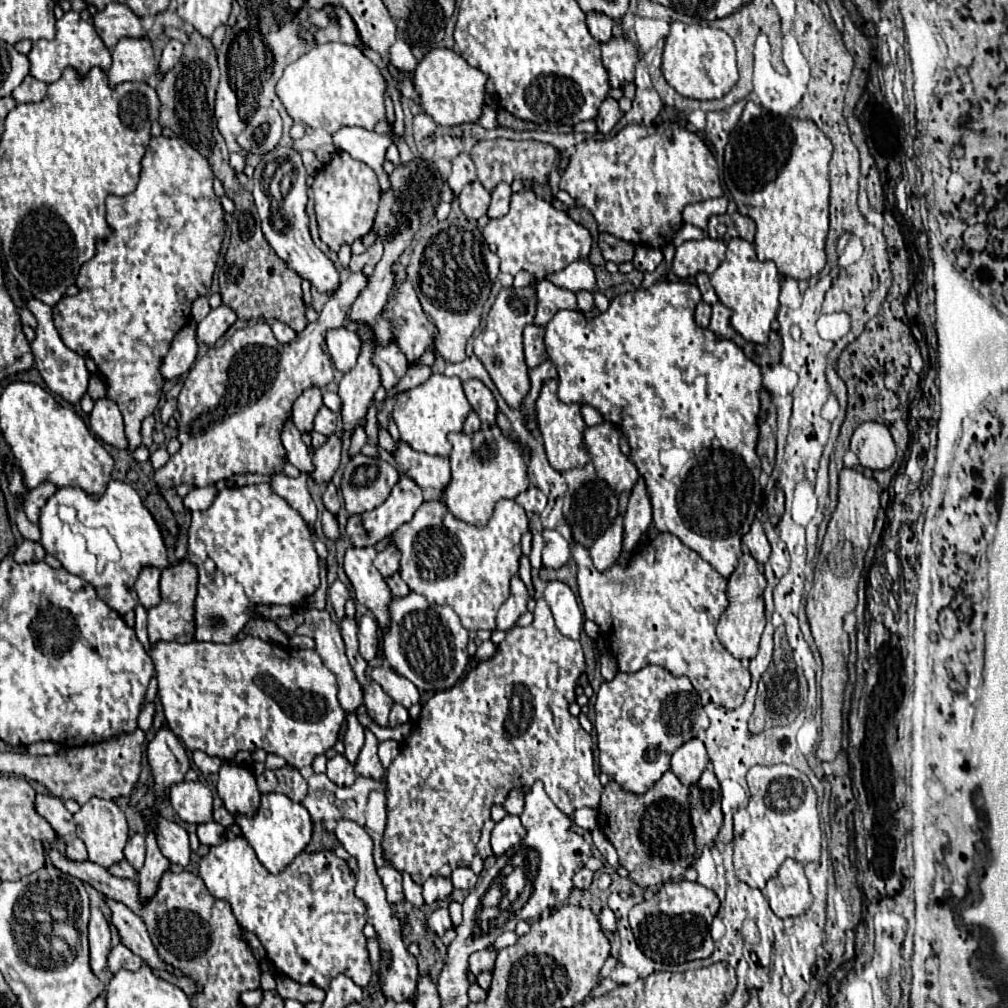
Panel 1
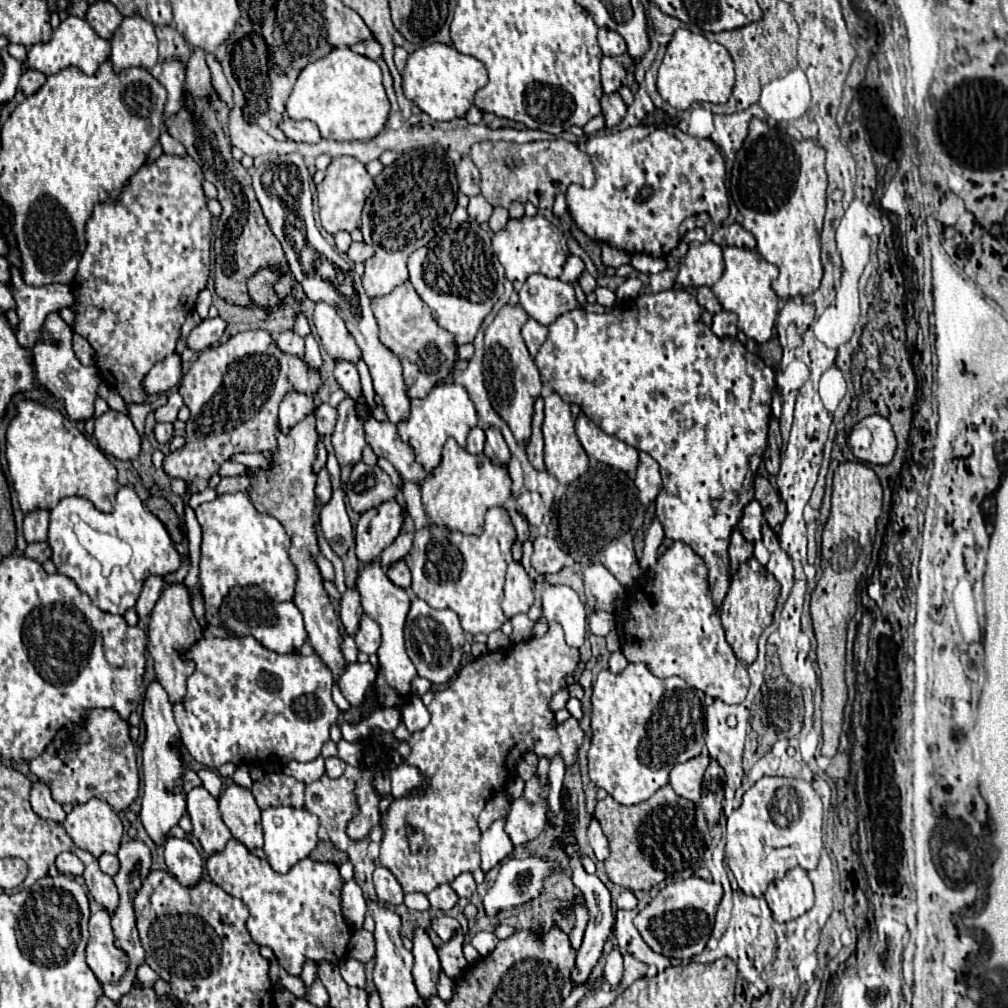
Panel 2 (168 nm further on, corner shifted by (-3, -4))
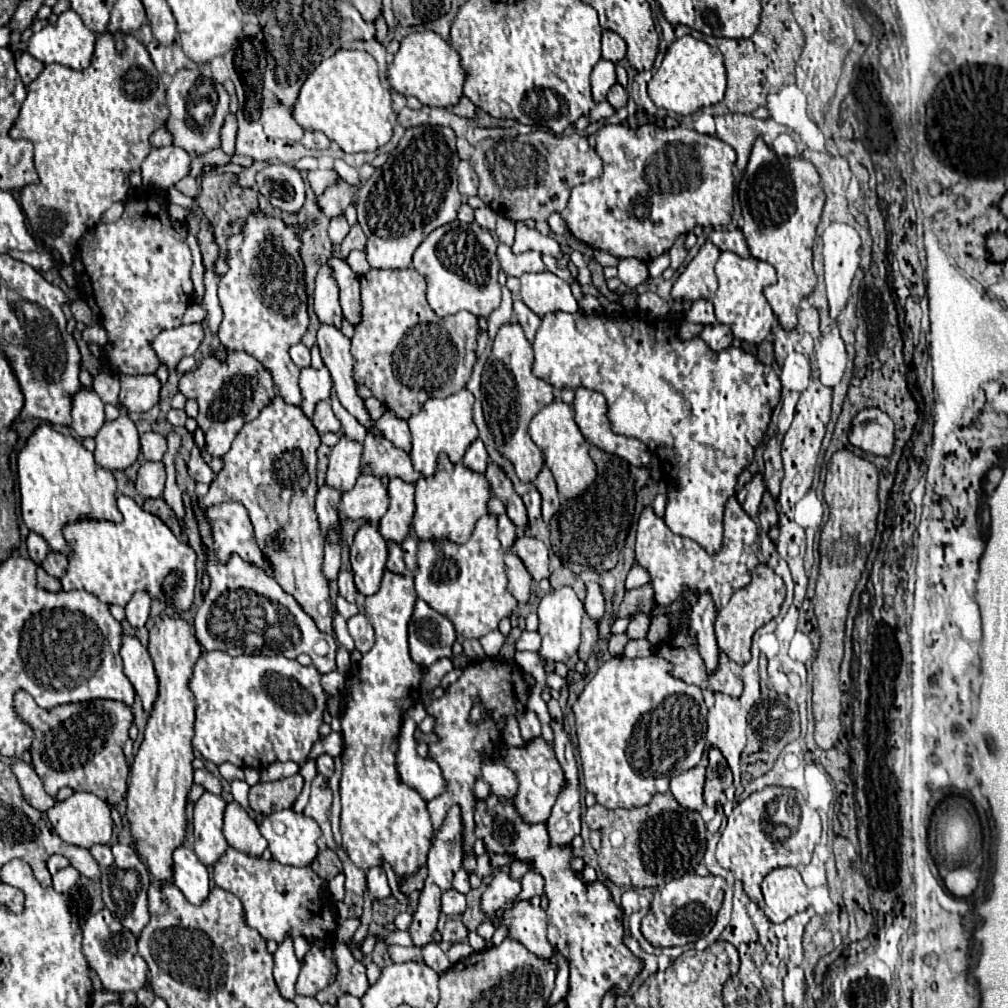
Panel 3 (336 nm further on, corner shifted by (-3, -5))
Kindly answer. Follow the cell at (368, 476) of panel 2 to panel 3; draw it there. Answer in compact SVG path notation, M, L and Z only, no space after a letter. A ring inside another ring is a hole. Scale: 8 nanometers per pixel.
M362 473L356 485L342 493L340 513L346 519L364 519L364 521L380 521L388 511L390 497L388 489L382 485L380 477Z

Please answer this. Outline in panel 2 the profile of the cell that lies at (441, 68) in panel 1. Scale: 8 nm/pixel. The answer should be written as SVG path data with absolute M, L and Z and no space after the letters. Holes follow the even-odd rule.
M438 42L414 50L406 58L406 66L402 70L404 96L434 120L462 118L474 104L476 90L480 86L486 86L486 82L488 72L482 62L478 62L474 56L460 54L458 50L454 50L454 46Z

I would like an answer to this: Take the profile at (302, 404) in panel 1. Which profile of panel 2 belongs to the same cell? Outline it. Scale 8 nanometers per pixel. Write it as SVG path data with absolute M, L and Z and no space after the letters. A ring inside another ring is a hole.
M308 414L302 422L290 428L288 434L278 432L276 426L276 452L272 454L272 464L270 468L248 468L246 474L242 476L228 476L222 478L220 484L216 486L216 494L228 494L228 492L248 492L254 508L260 514L274 516L282 522L286 532L292 538L290 544L290 560L296 566L298 582L296 582L296 594L294 594L294 604L304 616L308 640L314 648L314 652L322 658L322 662L332 670L334 680L342 674L344 668L344 656L340 652L342 644L342 634L340 634L340 622L338 616L330 604L330 598L324 590L324 582L316 564L316 556L320 554L320 544L316 536L316 524L320 520L318 516L318 498L314 492L316 486L316 474L312 470L312 464L316 460L316 442L318 442L318 432L316 432L316 420L314 414Z

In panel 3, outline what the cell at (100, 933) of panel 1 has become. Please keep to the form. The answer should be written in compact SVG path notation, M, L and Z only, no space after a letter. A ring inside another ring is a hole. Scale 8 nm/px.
M102 909L86 919L82 925L84 939L82 939L82 953L86 955L90 969L98 973L102 985L110 991L138 991L144 987L148 977L148 965L136 951L136 937L130 935L112 915L108 909Z

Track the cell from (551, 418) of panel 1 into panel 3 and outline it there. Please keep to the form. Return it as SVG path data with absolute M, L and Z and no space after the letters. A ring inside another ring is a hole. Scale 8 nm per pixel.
M554 399L538 415L534 415L530 423L530 435L532 435L532 441L538 445L538 449L542 451L544 463L550 467L560 495L572 499L574 495L580 495L582 491L586 491L590 483L594 483L596 471L594 471L594 461L588 455L590 445L586 443L578 425L574 423L574 409L570 405L562 403L560 399Z

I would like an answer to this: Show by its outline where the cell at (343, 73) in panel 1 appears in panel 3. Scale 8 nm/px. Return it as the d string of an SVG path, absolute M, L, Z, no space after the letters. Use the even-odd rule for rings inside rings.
M338 49L308 75L292 115L300 127L322 131L330 141L338 143L344 153L376 151L384 147L390 141L396 123L390 91L380 83L374 57L356 49Z

